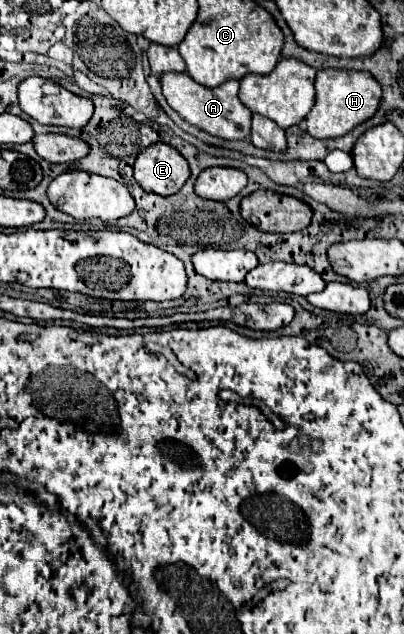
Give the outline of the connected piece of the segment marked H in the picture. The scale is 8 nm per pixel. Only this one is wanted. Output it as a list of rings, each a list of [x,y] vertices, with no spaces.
[[[320,70],[316,76],[316,102],[306,116],[306,130],[312,138],[338,138],[348,134],[354,126],[372,118],[382,98],[380,84],[370,72],[354,70]]]

